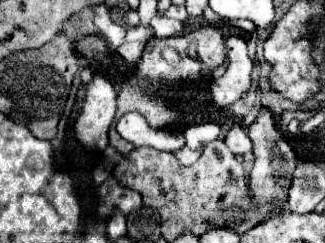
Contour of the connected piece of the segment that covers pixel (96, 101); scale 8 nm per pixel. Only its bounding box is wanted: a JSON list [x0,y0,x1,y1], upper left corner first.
[74,73,116,151]

